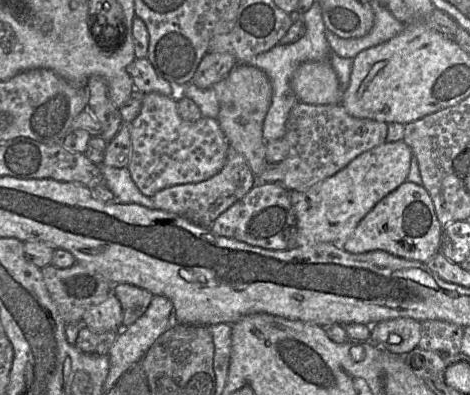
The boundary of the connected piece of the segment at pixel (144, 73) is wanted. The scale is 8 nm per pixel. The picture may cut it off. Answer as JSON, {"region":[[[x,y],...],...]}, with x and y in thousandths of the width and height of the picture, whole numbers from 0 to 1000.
{"region":[[[289,147],[274,167],[272,182],[281,195],[287,228],[300,235],[332,233],[351,243],[366,243],[379,225],[362,208],[340,195],[313,147]]]}

